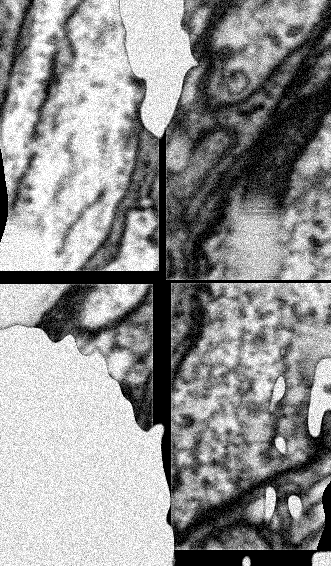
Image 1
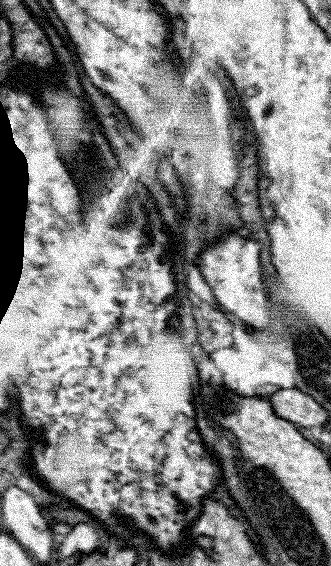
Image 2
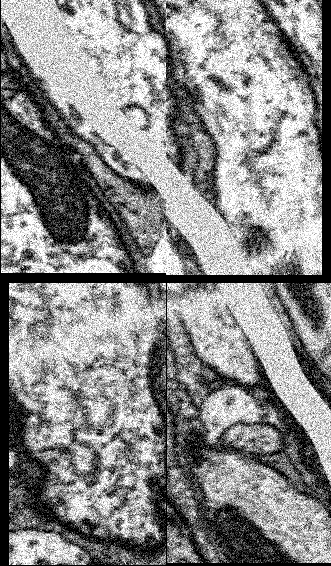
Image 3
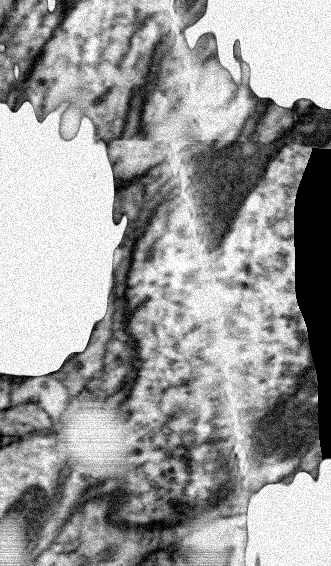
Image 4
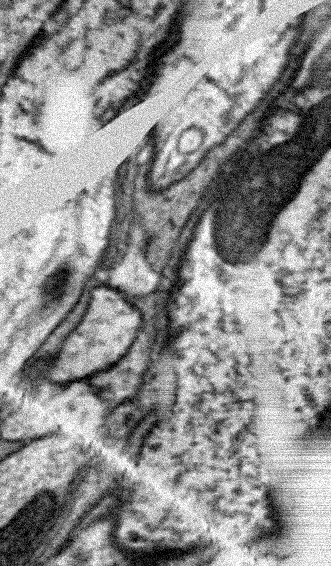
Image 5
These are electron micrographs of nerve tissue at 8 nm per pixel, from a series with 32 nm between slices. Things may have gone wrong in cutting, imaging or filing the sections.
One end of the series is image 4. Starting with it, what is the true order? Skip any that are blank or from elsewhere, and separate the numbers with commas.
4, 3, 5, 1, 2

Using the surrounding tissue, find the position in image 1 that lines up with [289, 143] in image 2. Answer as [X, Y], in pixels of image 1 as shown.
[109, 108]

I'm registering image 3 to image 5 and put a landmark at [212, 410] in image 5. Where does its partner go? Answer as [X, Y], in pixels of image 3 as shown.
[113, 384]

